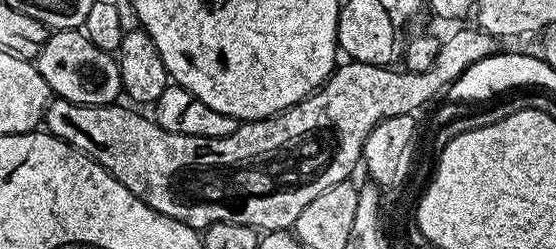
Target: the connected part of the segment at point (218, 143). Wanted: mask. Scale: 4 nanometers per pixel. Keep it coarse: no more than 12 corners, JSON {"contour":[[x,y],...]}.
{"contour":[[498,36],[422,71],[342,62],[220,137],[50,98],[43,127],[188,227],[265,233],[362,162]]}

